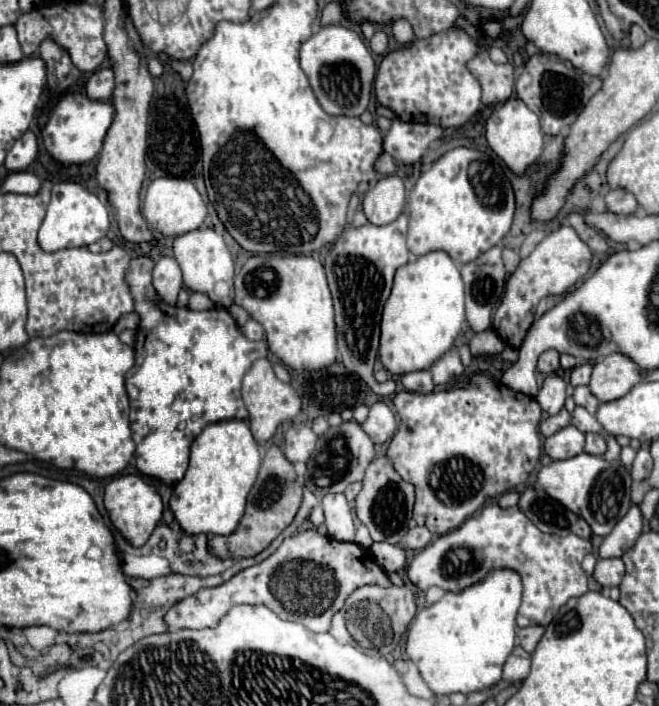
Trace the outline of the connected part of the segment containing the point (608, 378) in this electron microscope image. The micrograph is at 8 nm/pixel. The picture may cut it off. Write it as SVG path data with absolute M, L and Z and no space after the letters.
M614 353L594 363L588 387L600 403L608 403L624 397L640 381L642 373L638 365L628 357Z

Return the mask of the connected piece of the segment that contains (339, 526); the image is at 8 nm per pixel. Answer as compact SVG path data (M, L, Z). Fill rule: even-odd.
M342 493L322 497L324 509L324 525L328 527L328 537L344 543L352 543L356 535L356 525L352 519L350 505Z

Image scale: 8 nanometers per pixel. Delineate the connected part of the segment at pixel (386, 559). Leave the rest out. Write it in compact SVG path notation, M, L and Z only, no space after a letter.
M372 543L372 555L386 573L400 571L406 563L406 551L388 543Z

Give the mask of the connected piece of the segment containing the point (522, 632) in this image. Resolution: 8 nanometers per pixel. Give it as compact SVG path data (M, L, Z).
M532 625L532 627L518 629L518 631L516 631L516 637L518 637L518 643L524 647L524 651L532 653L534 647L536 647L536 643L540 641L542 633L544 633L544 627L540 627L540 625Z

